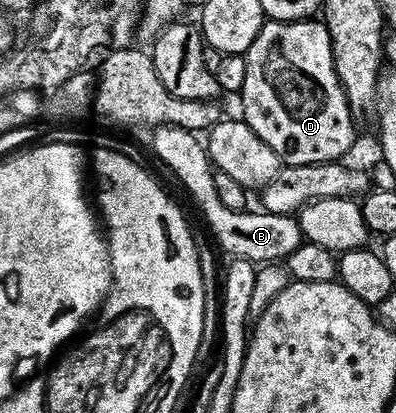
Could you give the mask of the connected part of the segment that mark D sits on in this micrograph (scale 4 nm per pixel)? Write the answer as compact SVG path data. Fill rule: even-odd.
M314 17L263 22L245 57L248 73L240 92L240 115L252 133L287 167L341 160L354 143L356 124L336 73L325 22Z

